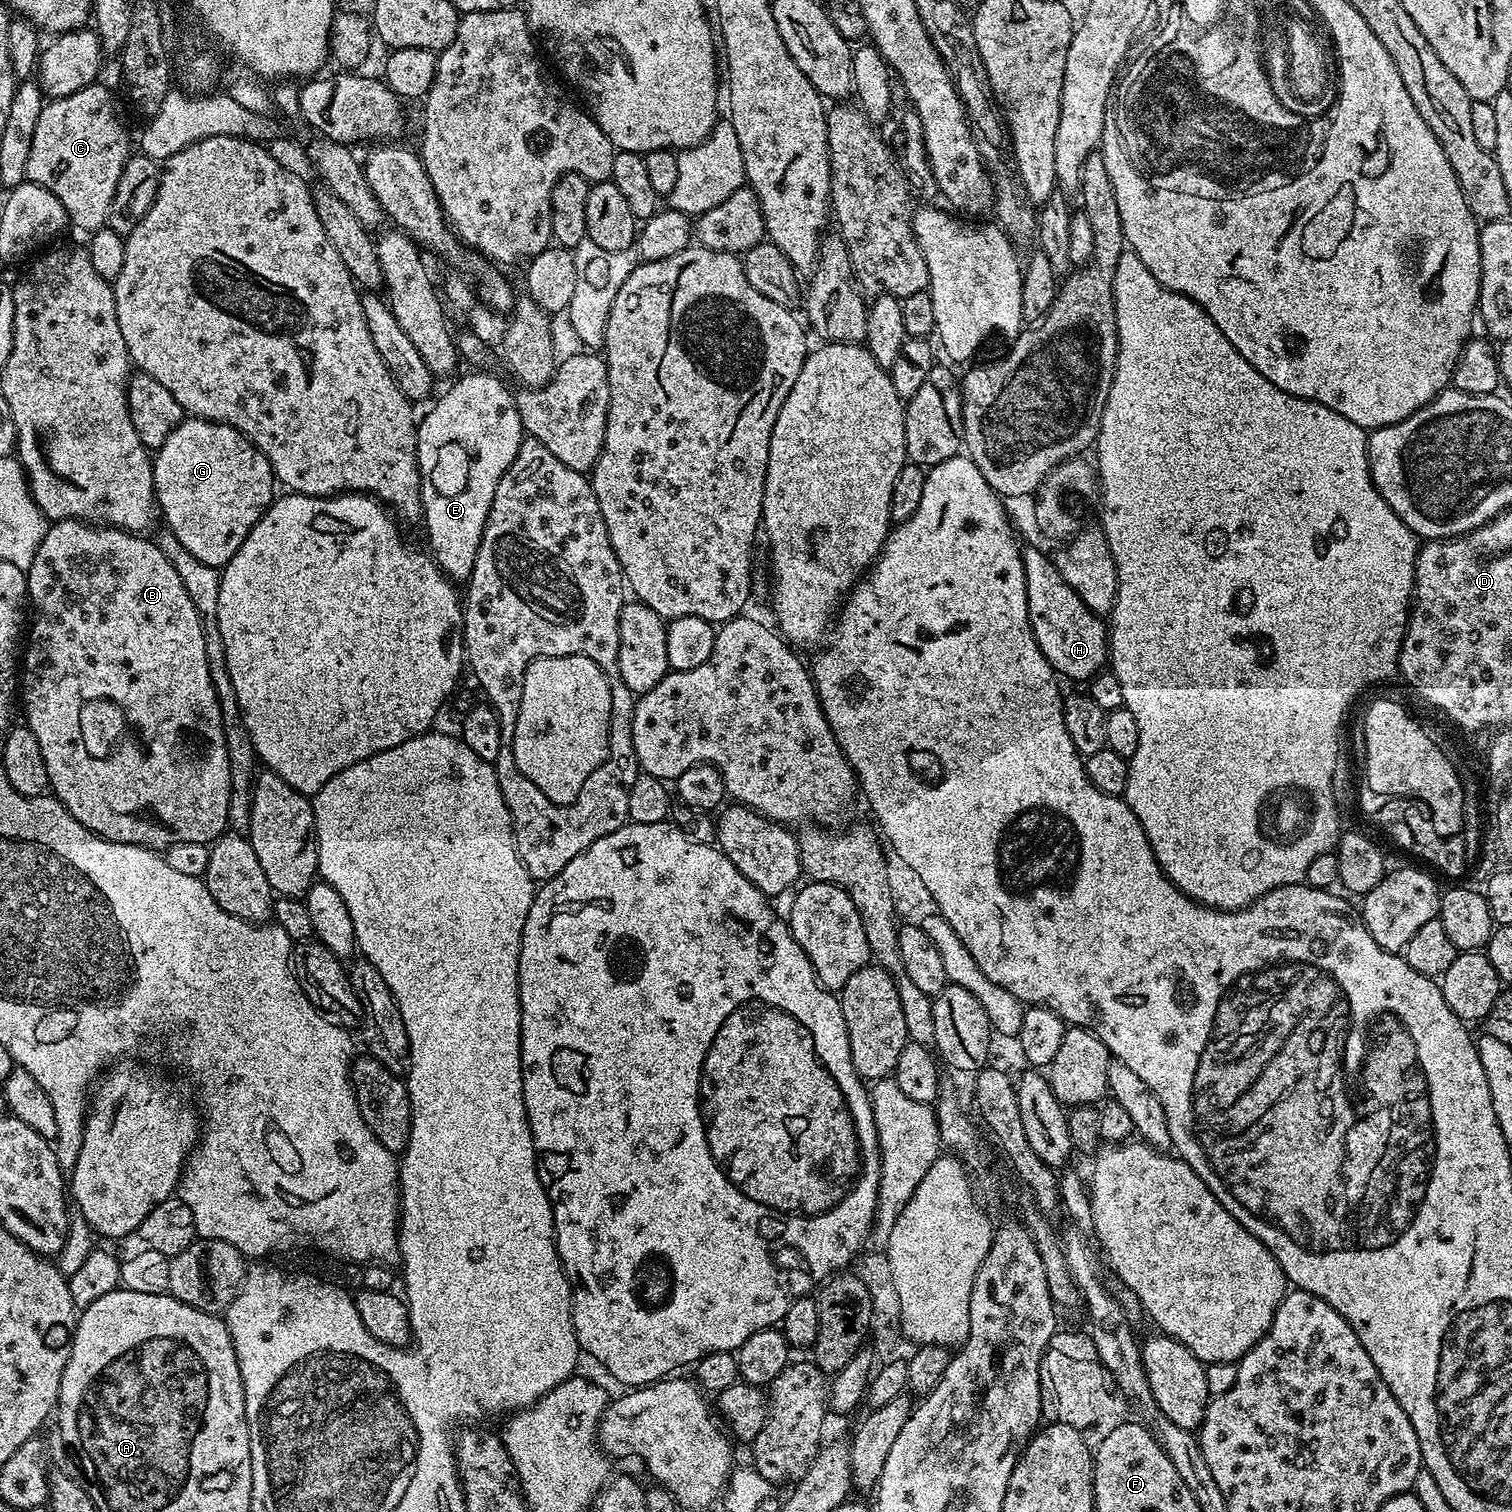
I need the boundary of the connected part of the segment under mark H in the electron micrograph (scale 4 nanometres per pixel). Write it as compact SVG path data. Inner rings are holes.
M1027 547L1023 553L1030 626L1042 654L1061 677L1069 676L1081 682L1091 680L1110 660L1109 625L1089 610L1070 586L1066 586L1051 555Z

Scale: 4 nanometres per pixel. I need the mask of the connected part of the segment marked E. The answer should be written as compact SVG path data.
M484 370L469 371L472 373L454 381L448 392L437 395L436 405L419 417L416 430L420 506L422 524L428 527L427 547L436 565L453 582L471 580L494 490L498 490L502 474L506 474L526 438L513 389L508 389L498 377L480 371Z

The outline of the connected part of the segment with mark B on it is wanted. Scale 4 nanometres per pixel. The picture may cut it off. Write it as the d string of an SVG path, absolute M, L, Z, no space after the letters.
M57 520L48 529L38 546L38 554L34 554L34 562L26 570L28 580L28 599L30 601L30 631L26 636L26 651L22 656L22 700L24 696L24 716L26 727L32 731L34 738L38 738L38 746L42 750L42 762L46 762L46 774L50 785L51 795L64 803L64 808L86 826L96 836L101 836L114 842L123 844L137 844L143 848L163 850L178 842L202 842L211 845L219 839L228 828L228 803L232 793L230 782L230 762L226 754L226 738L224 737L224 723L218 706L218 698L214 690L214 682L210 678L210 666L206 662L206 638L202 634L202 622L198 618L198 610L194 610L194 602L190 602L190 594L186 594L186 586L182 586L182 578L178 578L178 570L170 566L166 554L147 535L126 532L122 528L111 526L97 526L83 520Z

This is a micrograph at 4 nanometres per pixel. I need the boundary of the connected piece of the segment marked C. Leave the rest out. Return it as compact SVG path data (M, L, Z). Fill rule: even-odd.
M97 82L86 86L82 90L78 90L74 94L66 94L62 98L57 100L49 99L47 103L43 105L41 113L38 116L37 126L34 129L34 138L30 147L30 156L26 159L26 180L27 183L37 184L40 189L47 195L58 198L58 202L62 206L62 210L66 210L68 215L68 223L74 229L81 228L85 234L91 234L98 231L98 229L105 227L108 222L108 215L110 214L110 202L114 202L114 190L118 190L118 178L122 176L122 166L126 166L130 155L130 149L128 149L128 132L124 129L122 121L116 117L116 104L112 101L112 96L102 86L103 83Z

